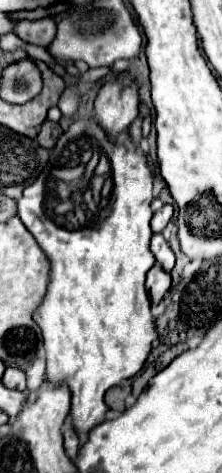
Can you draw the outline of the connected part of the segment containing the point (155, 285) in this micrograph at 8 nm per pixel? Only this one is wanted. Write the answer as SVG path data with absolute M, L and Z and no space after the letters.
M153 266L147 274L147 292L149 292L149 298L151 298L151 304L157 306L163 298L163 294L169 290L171 286L171 276L161 270L161 266Z

